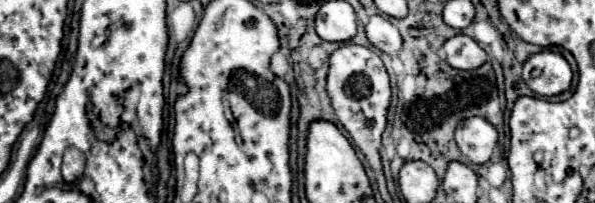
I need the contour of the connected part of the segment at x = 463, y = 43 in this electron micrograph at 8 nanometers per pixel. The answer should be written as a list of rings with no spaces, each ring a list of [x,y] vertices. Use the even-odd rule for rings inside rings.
[[[455,35],[443,45],[447,53],[447,63],[453,69],[473,71],[487,61],[487,53],[467,35]]]

